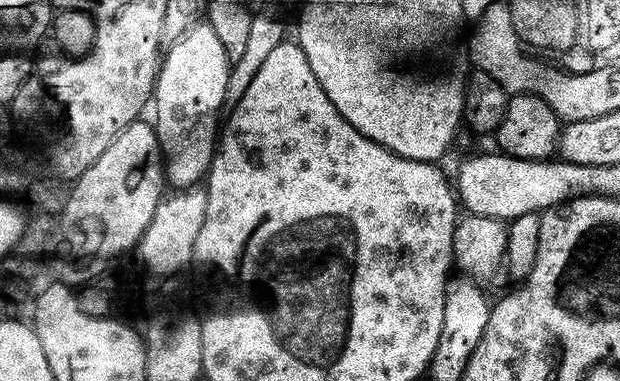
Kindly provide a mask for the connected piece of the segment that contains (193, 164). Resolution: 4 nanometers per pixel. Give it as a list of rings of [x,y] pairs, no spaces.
[[[207,25],[193,27],[181,39],[171,44],[168,51],[168,57],[163,58],[159,74],[156,77],[154,92],[156,121],[154,120],[154,128],[157,141],[160,142],[167,182],[176,189],[195,187],[207,176],[208,168],[211,167],[214,158],[214,148],[218,143],[216,119],[220,106],[224,103],[224,94],[228,91],[230,60],[226,49],[222,49],[222,41],[218,41],[218,37],[214,37],[214,29]]]

